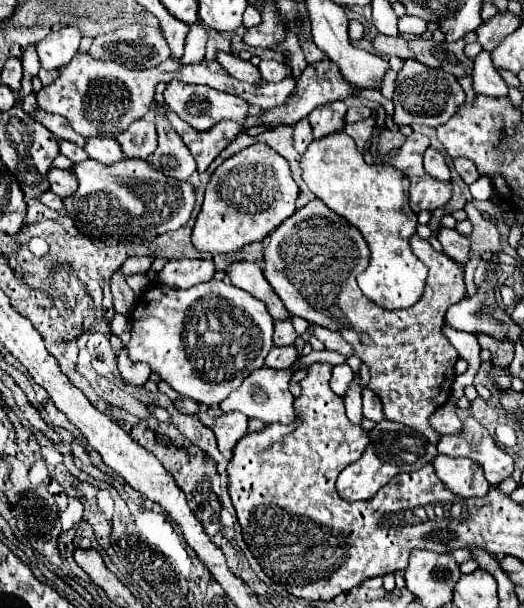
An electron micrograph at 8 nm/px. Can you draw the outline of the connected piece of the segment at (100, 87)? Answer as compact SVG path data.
M77 52L65 68L59 70L59 78L49 84L47 88L41 88L37 92L37 104L45 108L45 112L53 112L59 116L65 116L73 130L85 138L89 136L113 136L117 138L133 120L143 118L149 112L149 106L153 104L153 88L159 82L171 82L171 80L181 80L185 84L205 84L221 92L229 92L235 96L241 96L247 100L247 104L255 108L273 108L281 106L287 102L295 88L295 78L287 78L283 82L265 82L261 88L253 84L245 84L235 80L225 72L225 68L217 60L203 60L201 64L191 64L183 66L177 60L167 60L155 68L147 70L129 70L123 68L119 62L113 60L101 60L93 58L89 52Z

